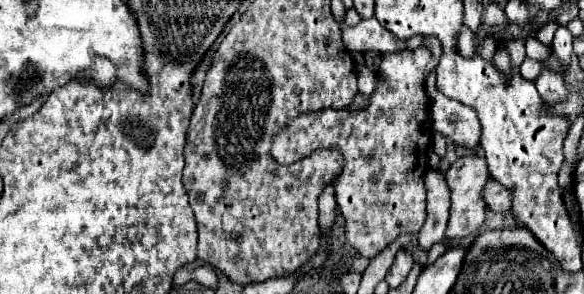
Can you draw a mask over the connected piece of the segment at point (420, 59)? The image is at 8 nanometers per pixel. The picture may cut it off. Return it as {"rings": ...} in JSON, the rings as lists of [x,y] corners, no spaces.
{"rings":[[[427,46],[413,50],[401,50],[381,54],[379,68],[375,72],[377,88],[369,96],[369,104],[357,110],[325,110],[317,114],[301,114],[283,128],[275,140],[271,154],[277,162],[296,162],[323,148],[337,148],[345,160],[341,174],[335,180],[335,200],[339,212],[345,218],[347,242],[365,258],[375,258],[385,246],[389,246],[399,234],[419,232],[425,222],[427,192],[423,186],[423,174],[427,174],[427,152],[431,148],[431,100],[425,94],[425,66],[433,62],[433,54]]]}

